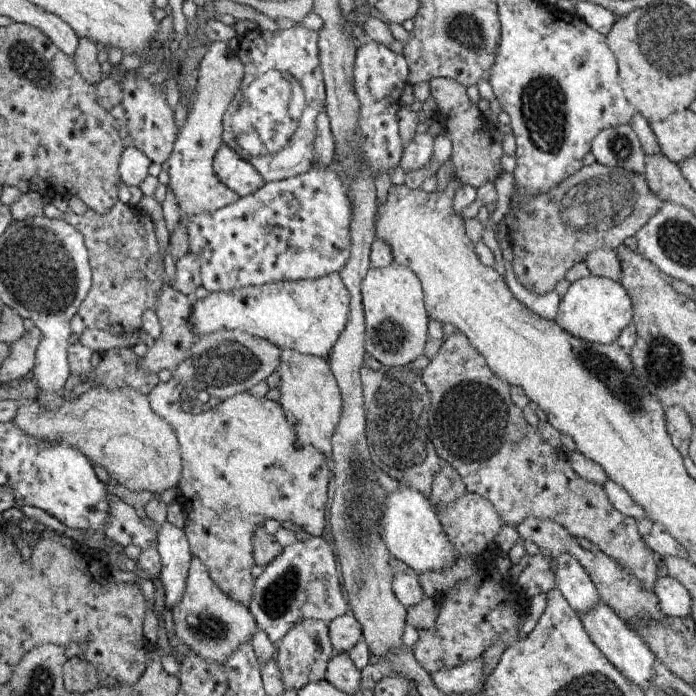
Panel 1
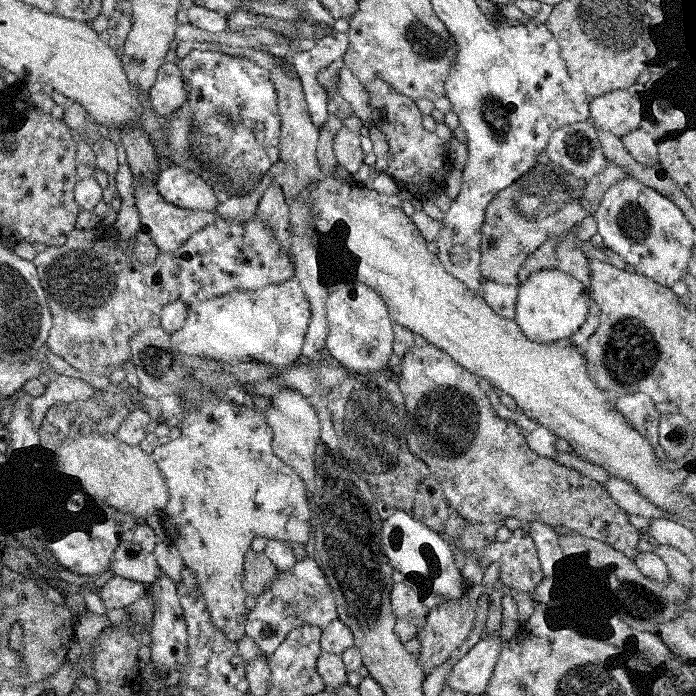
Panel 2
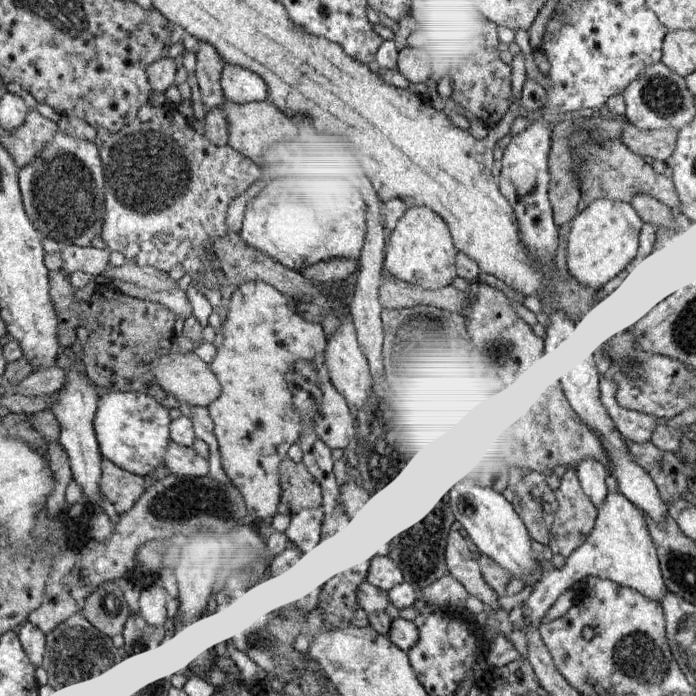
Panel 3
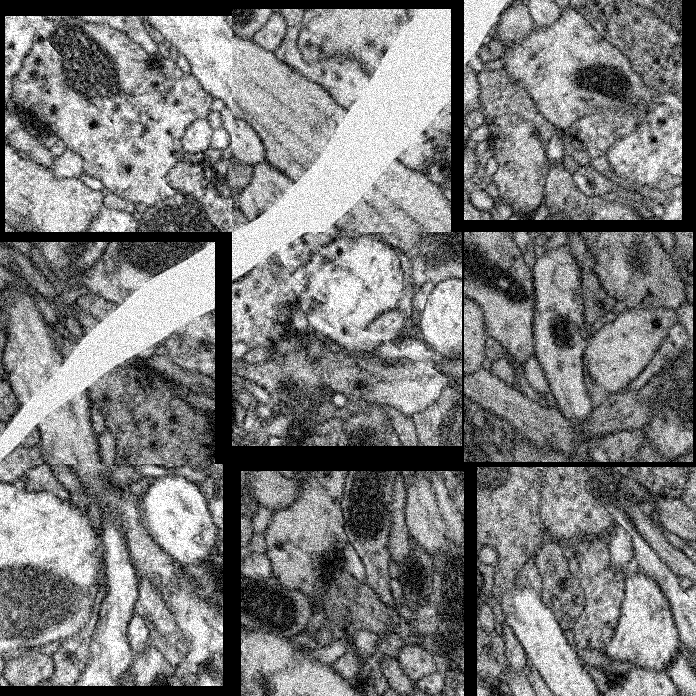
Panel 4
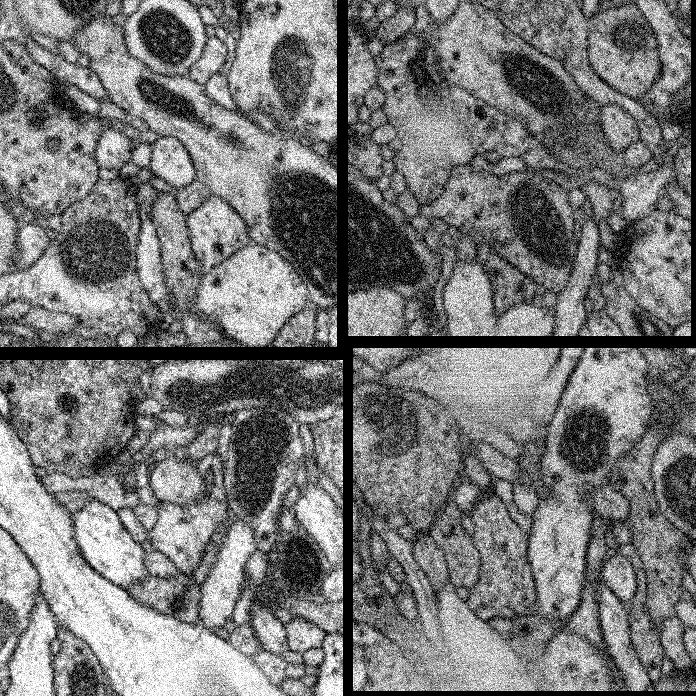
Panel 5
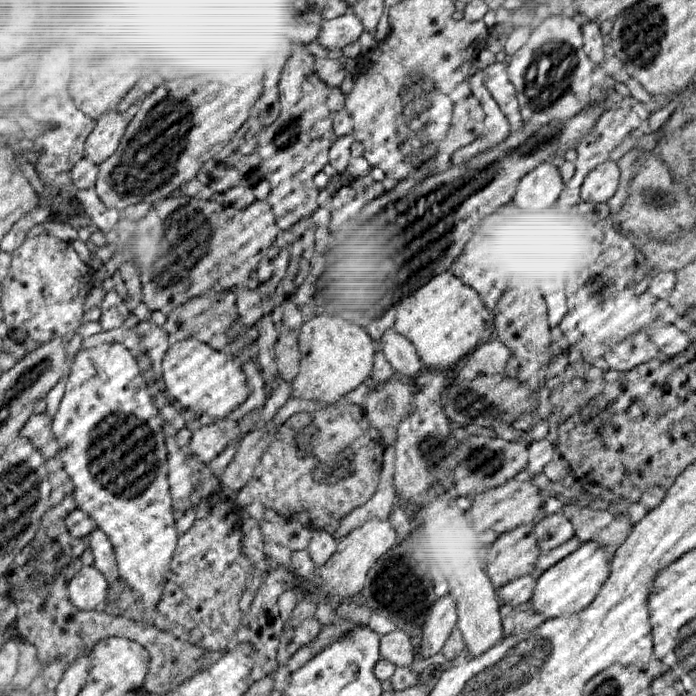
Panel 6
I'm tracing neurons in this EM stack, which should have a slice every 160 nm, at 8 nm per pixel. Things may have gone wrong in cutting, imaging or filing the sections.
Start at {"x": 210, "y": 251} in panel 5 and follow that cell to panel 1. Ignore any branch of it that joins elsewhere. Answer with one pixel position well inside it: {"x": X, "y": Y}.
{"x": 198, "y": 190}

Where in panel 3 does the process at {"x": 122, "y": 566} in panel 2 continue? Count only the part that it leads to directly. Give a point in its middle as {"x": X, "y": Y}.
{"x": 183, "y": 460}

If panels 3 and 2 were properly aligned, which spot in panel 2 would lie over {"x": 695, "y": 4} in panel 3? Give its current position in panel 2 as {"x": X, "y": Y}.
{"x": 614, "y": 64}

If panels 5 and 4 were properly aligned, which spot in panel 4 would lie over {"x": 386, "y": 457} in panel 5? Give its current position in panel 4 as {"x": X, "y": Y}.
{"x": 496, "y": 489}

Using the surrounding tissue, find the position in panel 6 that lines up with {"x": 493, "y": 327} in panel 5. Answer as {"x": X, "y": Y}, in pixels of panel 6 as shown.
{"x": 216, "y": 356}

